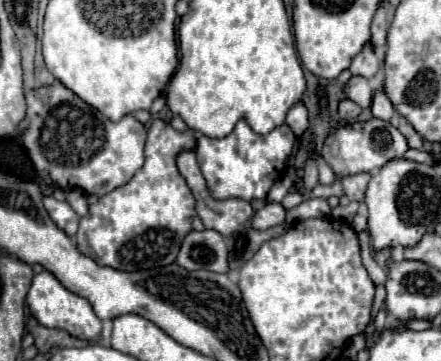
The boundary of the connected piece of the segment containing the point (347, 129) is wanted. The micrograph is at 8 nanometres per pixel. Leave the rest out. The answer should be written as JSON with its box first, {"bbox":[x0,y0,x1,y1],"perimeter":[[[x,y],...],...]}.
{"bbox":[322,119,408,177],"perimeter":[[[370,119],[366,123],[350,123],[350,125],[342,125],[338,127],[324,143],[322,147],[322,157],[326,159],[326,163],[332,167],[332,171],[338,177],[346,177],[346,175],[356,175],[356,173],[376,173],[384,163],[392,161],[394,157],[402,157],[408,151],[408,141],[406,137],[392,127],[388,121],[382,119]]]}

